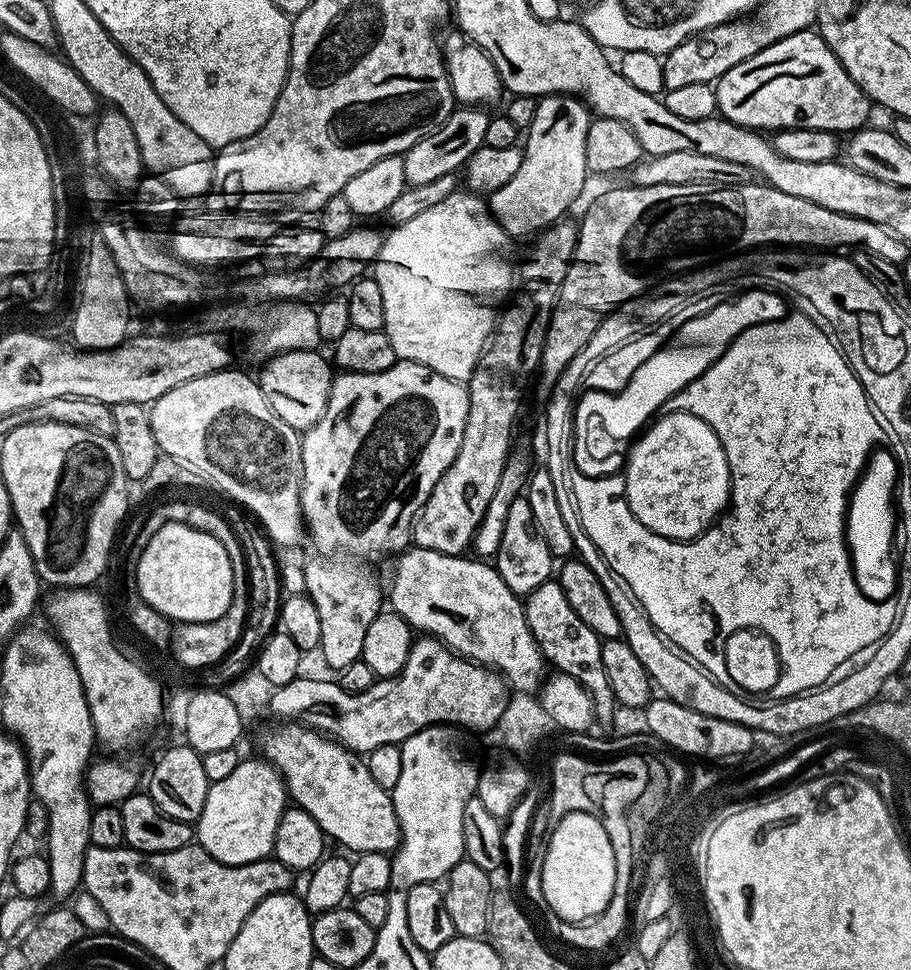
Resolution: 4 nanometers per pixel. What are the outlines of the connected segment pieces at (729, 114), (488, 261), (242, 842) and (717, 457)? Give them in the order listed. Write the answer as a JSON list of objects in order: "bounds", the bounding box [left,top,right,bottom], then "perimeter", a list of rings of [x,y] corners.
[{"bounds":[714,30,874,134],"perimeter":[[[812,30],[790,34],[766,46],[766,50],[754,54],[754,58],[738,62],[734,70],[726,70],[726,74],[715,81],[714,89],[719,115],[730,122],[741,124],[743,128],[753,130],[813,128],[837,134],[851,134],[869,123],[868,115],[874,109],[873,101],[853,82],[850,74],[846,74],[846,70],[840,65],[840,59],[830,51],[827,42]]]},{"bounds":[374,190,510,381],"perimeter":[[[457,190],[454,194],[450,194],[450,198],[442,198],[442,202],[430,206],[430,210],[425,210],[423,214],[410,218],[410,222],[395,225],[391,231],[392,233],[384,236],[380,253],[376,255],[374,264],[374,278],[378,282],[378,287],[382,289],[382,302],[386,305],[386,322],[382,331],[390,338],[399,359],[413,360],[422,366],[430,366],[430,370],[451,380],[468,381],[472,377],[472,371],[476,369],[477,362],[480,361],[480,354],[486,347],[486,341],[494,331],[494,316],[492,320],[491,310],[486,305],[480,304],[476,296],[496,296],[499,292],[507,290],[508,268],[500,259],[508,252],[508,243],[510,243],[508,233],[502,230],[502,226],[498,226],[498,222],[489,212],[485,197],[471,190]]]},{"bounds":[194,759,289,864],"perimeter":[[[241,759],[240,765],[227,778],[222,778],[222,782],[209,784],[206,806],[202,806],[202,814],[194,824],[195,839],[199,847],[223,864],[249,864],[269,859],[273,855],[278,822],[289,800],[284,777],[267,760]]]},{"bounds":[624,411,732,543],"perimeter":[[[674,411],[672,414],[661,413],[641,435],[643,436],[639,438],[638,442],[636,443],[635,441],[631,445],[624,469],[627,474],[625,503],[628,503],[631,512],[647,529],[657,533],[659,536],[667,540],[682,541],[684,543],[696,539],[702,533],[709,531],[717,523],[717,520],[725,513],[731,501],[732,475],[729,470],[729,462],[726,461],[725,447],[722,446],[721,439],[718,438],[713,428],[704,419],[686,411]]]}]

